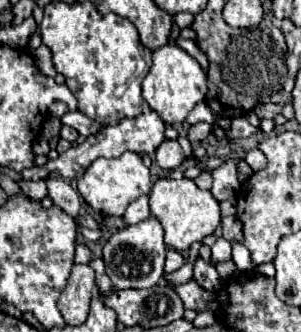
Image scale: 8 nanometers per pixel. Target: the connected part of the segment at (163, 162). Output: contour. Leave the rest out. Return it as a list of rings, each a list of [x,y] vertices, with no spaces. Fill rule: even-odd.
[[[165,140],[159,148],[157,148],[157,164],[163,170],[173,170],[177,166],[181,166],[181,162],[185,160],[185,152],[179,146],[177,140]]]

